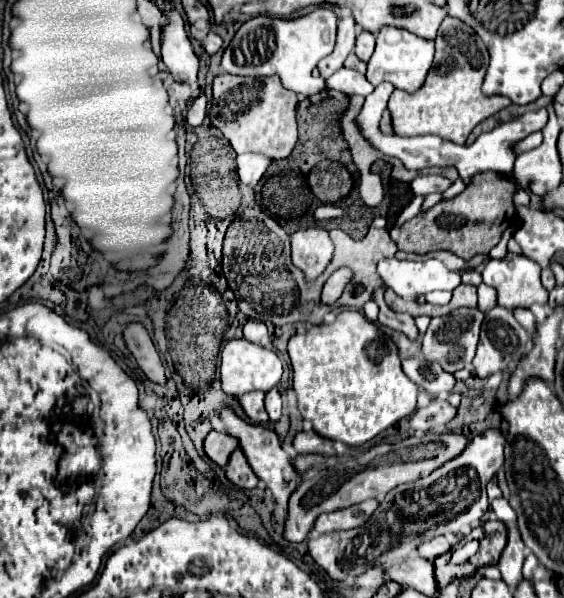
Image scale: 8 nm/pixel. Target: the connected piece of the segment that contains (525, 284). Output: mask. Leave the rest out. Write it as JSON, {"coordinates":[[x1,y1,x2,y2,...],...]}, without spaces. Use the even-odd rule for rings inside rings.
{"coordinates":[[508,252,502,260,488,260,482,278,484,284,496,288,498,304,508,310,548,300,548,292,540,284,540,266,524,254]]}

